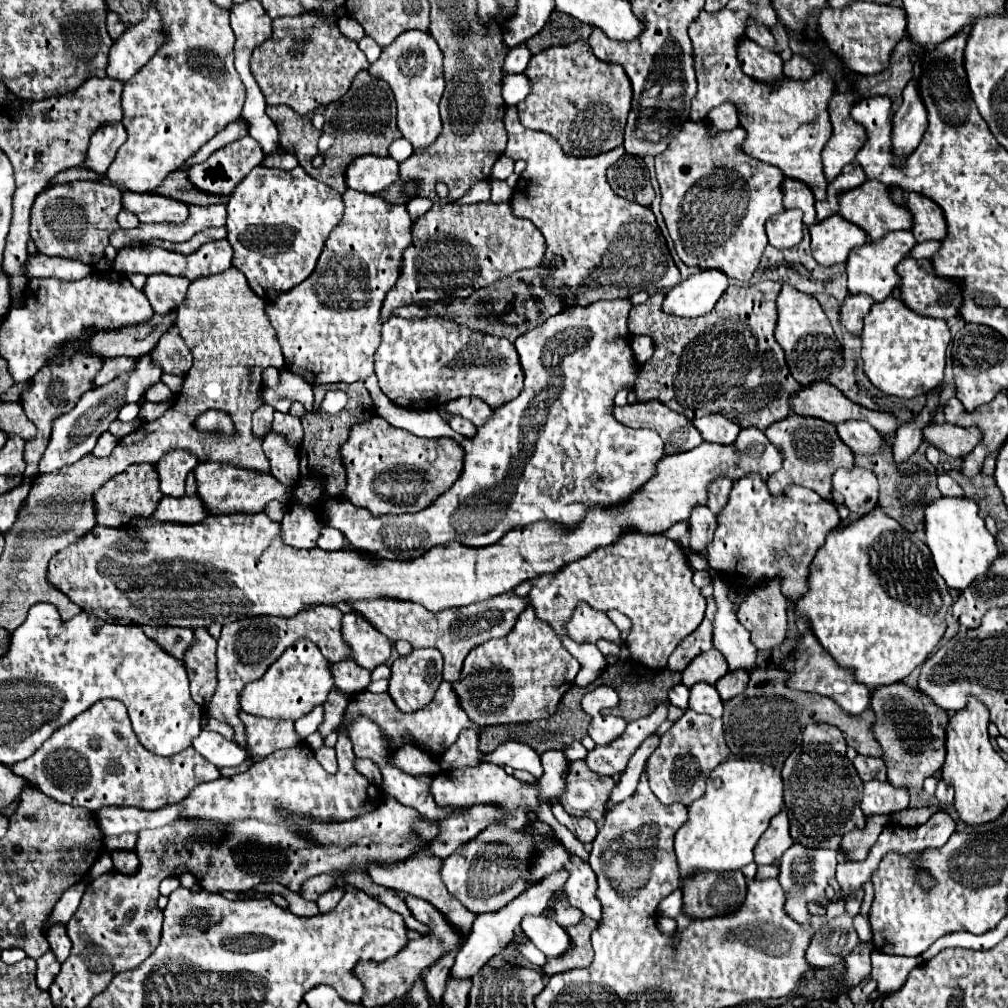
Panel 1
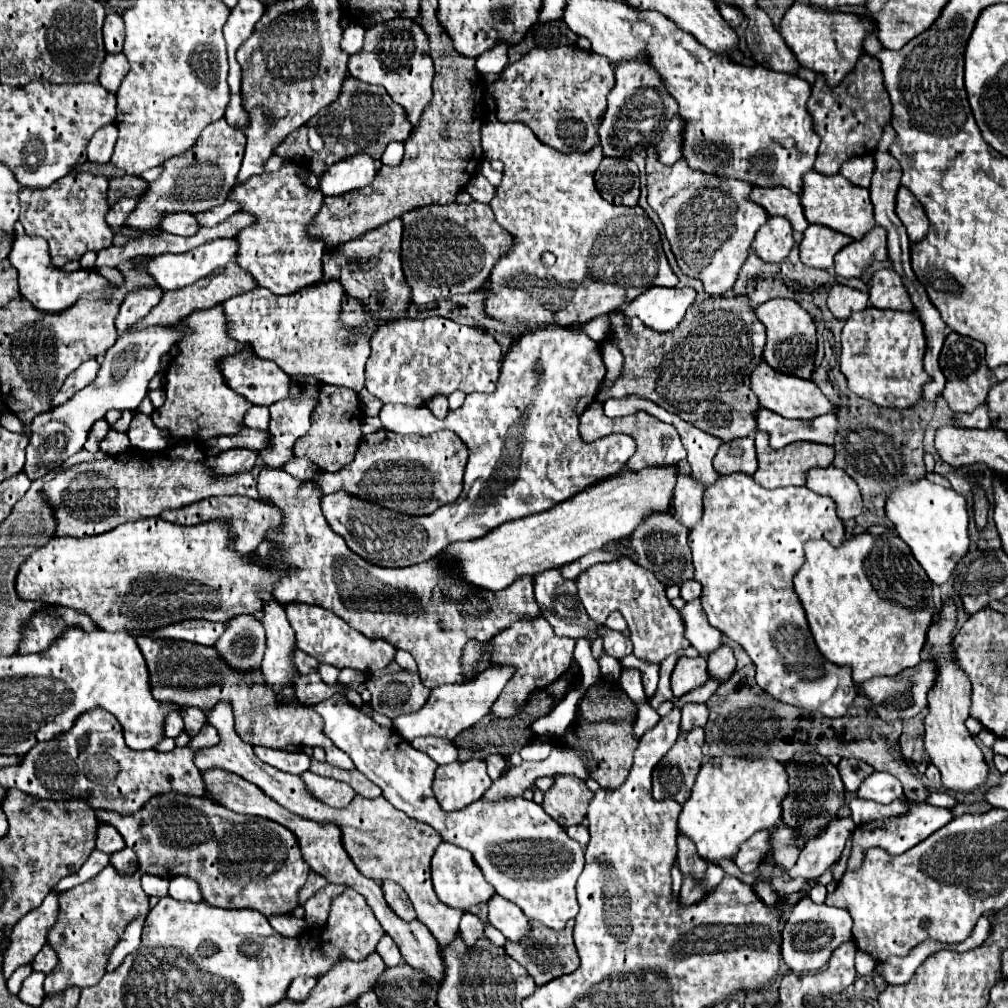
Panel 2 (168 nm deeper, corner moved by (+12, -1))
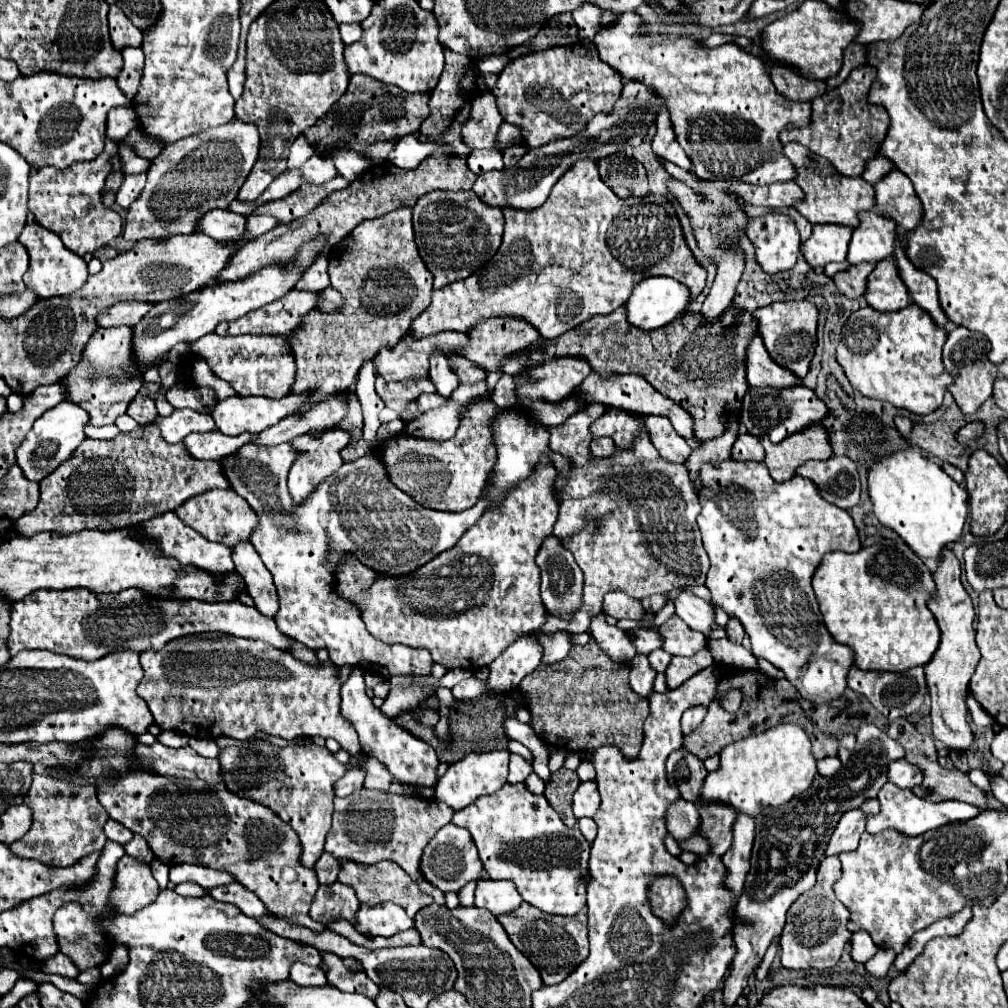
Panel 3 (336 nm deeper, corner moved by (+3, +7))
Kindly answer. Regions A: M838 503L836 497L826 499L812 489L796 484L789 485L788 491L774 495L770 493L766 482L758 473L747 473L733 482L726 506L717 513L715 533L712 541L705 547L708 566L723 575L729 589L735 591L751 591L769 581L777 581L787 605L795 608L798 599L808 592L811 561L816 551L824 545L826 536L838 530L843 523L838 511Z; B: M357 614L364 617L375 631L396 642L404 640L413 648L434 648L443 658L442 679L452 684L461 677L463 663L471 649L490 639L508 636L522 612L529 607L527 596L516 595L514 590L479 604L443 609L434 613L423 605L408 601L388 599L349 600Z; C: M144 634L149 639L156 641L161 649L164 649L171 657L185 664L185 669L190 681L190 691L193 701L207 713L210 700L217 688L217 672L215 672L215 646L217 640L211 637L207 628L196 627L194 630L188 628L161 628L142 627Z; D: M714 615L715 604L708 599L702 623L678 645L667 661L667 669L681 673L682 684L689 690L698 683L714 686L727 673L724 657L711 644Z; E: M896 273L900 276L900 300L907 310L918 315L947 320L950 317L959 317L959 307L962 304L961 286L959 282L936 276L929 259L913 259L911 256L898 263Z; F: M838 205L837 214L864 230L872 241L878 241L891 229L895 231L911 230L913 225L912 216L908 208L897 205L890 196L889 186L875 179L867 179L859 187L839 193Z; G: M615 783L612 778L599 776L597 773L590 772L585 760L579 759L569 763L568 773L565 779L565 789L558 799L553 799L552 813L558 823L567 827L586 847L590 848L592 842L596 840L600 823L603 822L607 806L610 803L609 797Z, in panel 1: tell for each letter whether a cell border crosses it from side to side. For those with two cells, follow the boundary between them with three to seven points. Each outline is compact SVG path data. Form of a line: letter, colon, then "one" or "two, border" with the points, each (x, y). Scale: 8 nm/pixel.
A: one
B: one
C: two, border (193, 630), (196, 640), (184, 655), (185, 663)
D: two, border (712, 648), (700, 652), (685, 667), (681, 674)
E: one
F: one
G: two, border (558, 799), (559, 804), (572, 816), (588, 816), (598, 824)

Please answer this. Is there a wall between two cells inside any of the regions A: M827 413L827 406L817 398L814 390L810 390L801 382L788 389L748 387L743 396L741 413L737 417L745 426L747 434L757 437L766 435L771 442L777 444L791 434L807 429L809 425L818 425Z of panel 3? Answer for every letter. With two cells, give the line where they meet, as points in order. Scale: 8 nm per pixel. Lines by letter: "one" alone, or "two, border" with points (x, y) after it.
A: one

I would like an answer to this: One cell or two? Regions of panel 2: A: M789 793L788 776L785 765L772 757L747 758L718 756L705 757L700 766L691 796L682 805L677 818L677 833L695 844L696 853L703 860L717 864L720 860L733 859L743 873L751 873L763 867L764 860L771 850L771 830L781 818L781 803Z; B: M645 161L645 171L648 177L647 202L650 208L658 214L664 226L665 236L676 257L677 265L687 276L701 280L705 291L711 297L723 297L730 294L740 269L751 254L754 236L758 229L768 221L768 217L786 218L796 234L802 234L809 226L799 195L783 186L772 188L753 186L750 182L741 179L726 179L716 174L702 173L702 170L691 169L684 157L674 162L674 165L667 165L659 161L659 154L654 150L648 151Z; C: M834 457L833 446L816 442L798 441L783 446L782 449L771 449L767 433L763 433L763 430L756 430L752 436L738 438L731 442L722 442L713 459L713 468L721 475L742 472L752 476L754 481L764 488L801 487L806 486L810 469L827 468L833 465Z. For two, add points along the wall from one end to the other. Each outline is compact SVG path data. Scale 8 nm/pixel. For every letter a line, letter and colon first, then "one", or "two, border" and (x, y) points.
A: two, border (769, 829), (764, 828), (755, 832), (739, 847), (733, 859)
B: two, border (753, 186), (749, 192), (749, 198), (755, 201), (769, 216)
C: two, border (752, 436), (757, 462), (757, 467), (752, 476)

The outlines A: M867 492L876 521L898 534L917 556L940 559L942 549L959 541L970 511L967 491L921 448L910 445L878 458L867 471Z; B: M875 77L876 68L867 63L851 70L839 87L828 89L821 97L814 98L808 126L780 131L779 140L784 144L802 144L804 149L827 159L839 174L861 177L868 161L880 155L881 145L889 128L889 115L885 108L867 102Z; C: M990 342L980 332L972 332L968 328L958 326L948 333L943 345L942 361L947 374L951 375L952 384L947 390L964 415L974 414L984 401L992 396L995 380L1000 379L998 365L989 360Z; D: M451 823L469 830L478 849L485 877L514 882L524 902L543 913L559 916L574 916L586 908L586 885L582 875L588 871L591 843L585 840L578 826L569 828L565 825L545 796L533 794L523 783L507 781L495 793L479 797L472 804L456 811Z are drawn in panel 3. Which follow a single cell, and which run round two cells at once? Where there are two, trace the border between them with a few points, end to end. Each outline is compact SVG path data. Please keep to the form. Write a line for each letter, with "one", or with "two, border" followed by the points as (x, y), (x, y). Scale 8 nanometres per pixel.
A: one
B: one
C: one
D: one

